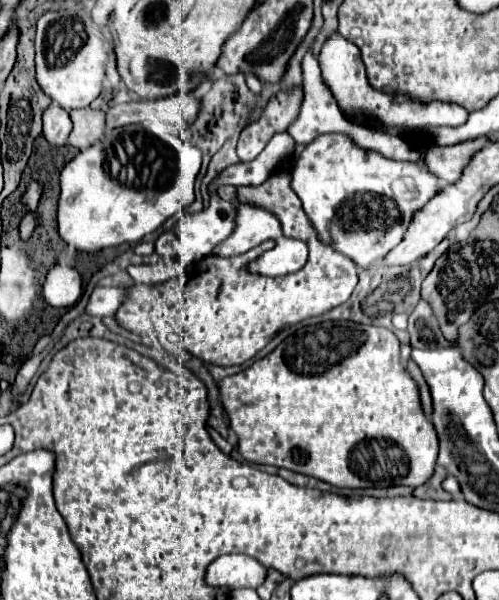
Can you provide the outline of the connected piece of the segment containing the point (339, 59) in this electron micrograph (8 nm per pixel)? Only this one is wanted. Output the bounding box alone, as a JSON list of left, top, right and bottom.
[319,33,469,127]

